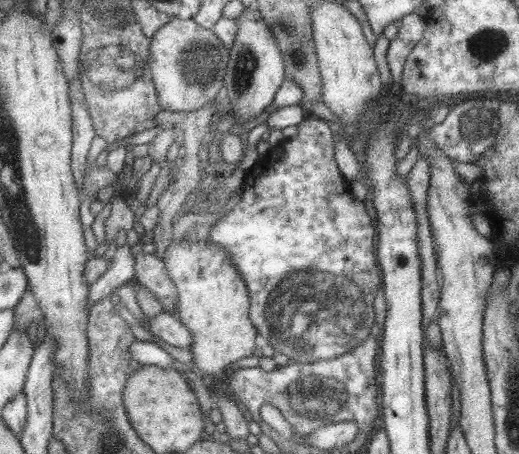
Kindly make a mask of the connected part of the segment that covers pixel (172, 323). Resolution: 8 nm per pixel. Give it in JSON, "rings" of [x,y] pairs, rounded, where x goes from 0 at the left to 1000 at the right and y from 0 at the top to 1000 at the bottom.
{"rings":[[[322,689],[314,696],[291,700],[287,725],[297,738],[349,769],[364,769],[374,753],[370,729],[345,698],[329,700]]]}

